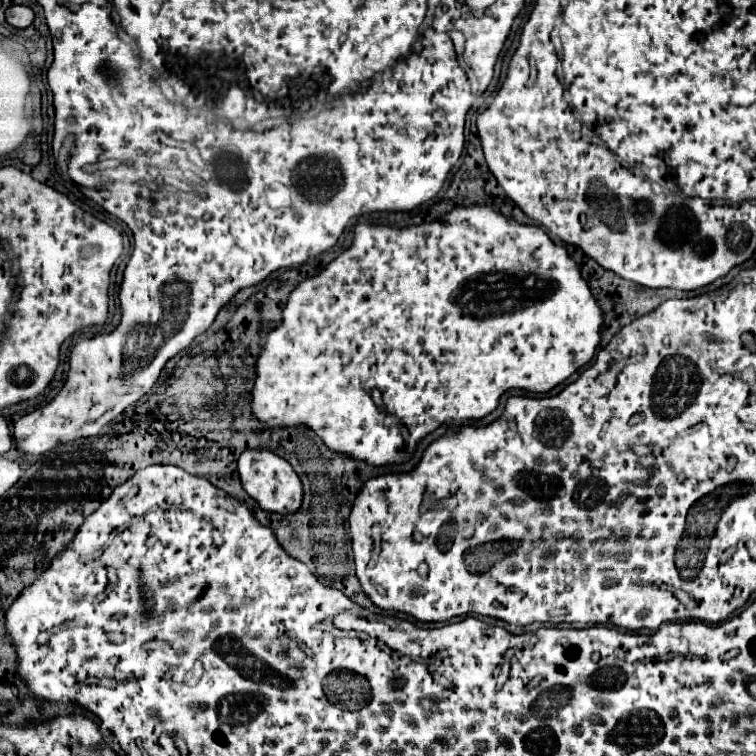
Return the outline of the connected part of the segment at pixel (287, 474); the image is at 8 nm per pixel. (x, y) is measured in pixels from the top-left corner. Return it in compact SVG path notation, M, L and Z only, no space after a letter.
M244 450L238 460L238 472L242 480L242 488L246 494L266 512L274 514L296 514L302 504L302 484L294 468L284 460L278 458L272 452L260 452L260 450Z

